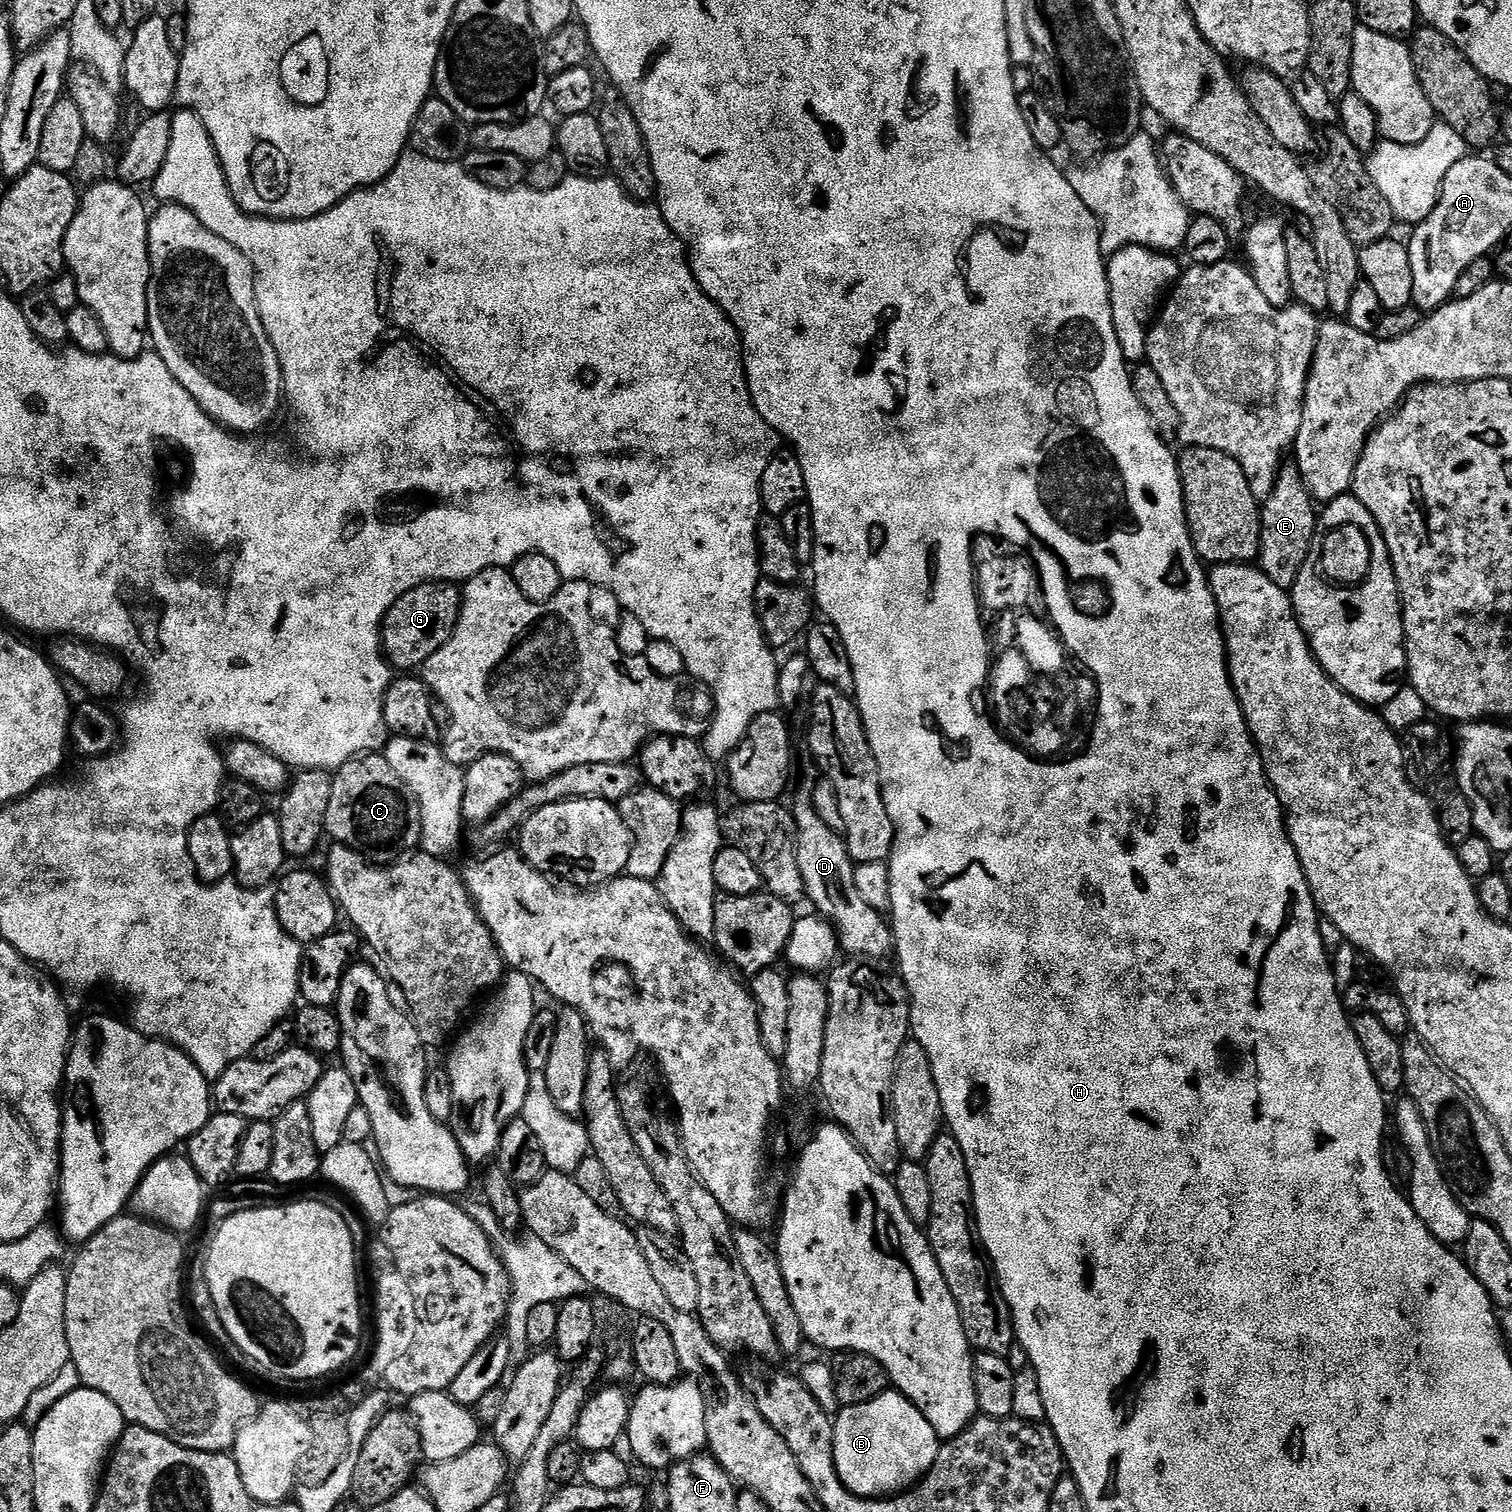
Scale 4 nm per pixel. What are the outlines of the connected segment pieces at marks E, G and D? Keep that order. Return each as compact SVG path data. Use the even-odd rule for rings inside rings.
M1295 463L1283 465L1276 479L1274 490L1262 501L1260 509L1260 571L1274 582L1274 586L1291 590L1306 558L1312 549L1312 540L1316 536L1318 508L1314 503Z
M429 582L402 594L384 619L382 648L396 670L420 670L433 654L454 634L460 617L462 592L452 582Z
M805 790L796 796L796 853L798 870L802 870L804 895L817 913L835 928L839 937L839 951L852 958L867 958L880 962L883 956L891 957L894 952L892 930L884 920L867 904L865 893L854 886L856 864L850 858L847 843L841 833L835 832L822 818L818 818L812 805L811 791ZM848 952L848 953L845 953Z

